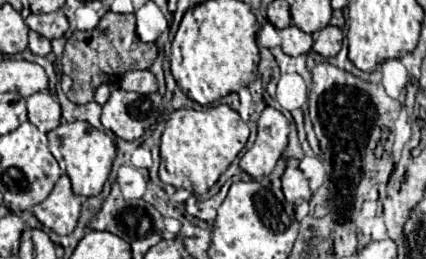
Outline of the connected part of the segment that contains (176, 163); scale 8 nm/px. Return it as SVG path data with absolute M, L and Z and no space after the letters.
M228 105L202 107L200 111L196 111L196 109L172 111L170 119L166 123L166 129L162 131L162 141L160 141L160 161L166 167L164 181L174 187L182 187L194 195L206 193L218 181L218 177L228 169L228 165L238 157L238 153L244 149L244 145L248 141L248 133L250 133L248 125Z

